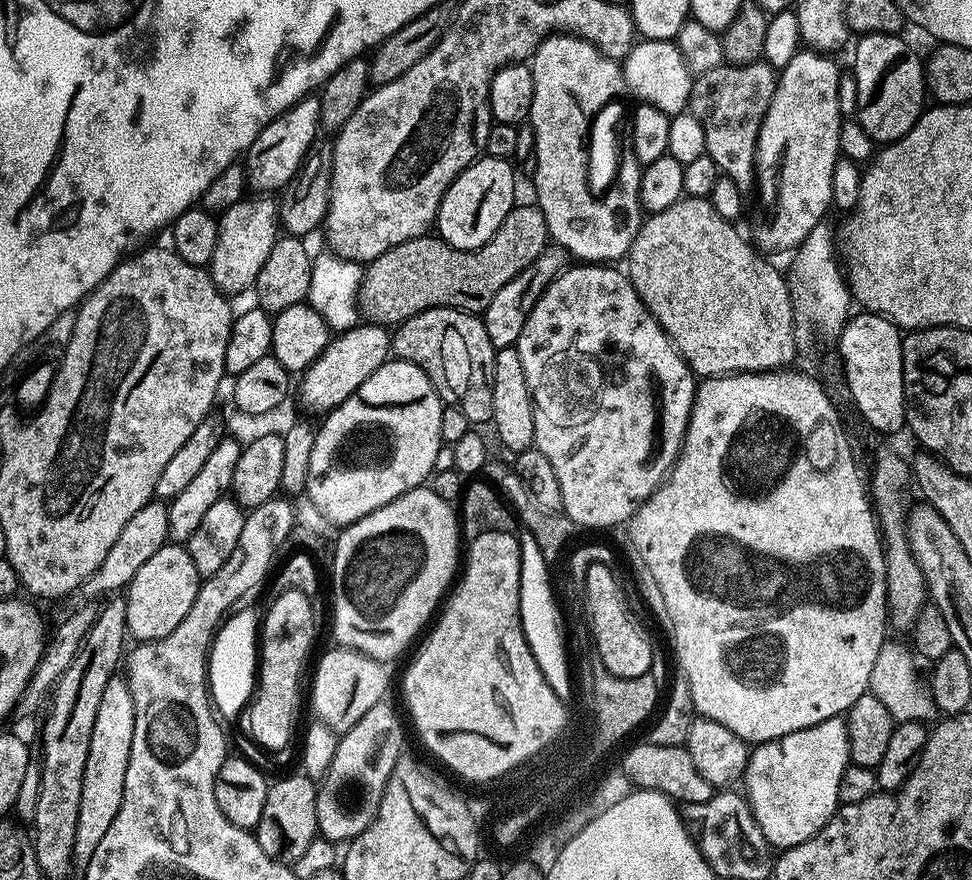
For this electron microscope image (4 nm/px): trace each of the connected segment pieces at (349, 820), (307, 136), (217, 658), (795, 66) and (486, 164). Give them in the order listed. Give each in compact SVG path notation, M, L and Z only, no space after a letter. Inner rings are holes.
M388 702L366 710L360 721L337 739L334 758L316 789L316 826L321 837L331 842L350 842L375 822L403 744L400 720Z
M309 94L303 100L290 106L278 118L274 118L254 138L246 153L246 171L248 183L257 193L272 192L274 188L283 189L296 179L300 165L308 154L312 143L318 139L321 131L320 123L320 97Z
M241 607L231 613L217 629L209 649L209 697L215 711L223 718L236 717L244 710L255 691L258 670L258 637L260 614L252 608Z
M801 50L794 54L794 58L790 58L790 62L784 68L779 69L778 79L776 82L776 89L774 90L774 98L770 102L770 106L764 115L764 121L760 127L758 134L758 142L756 143L756 179L755 183L758 185L758 192L760 188L760 200L768 207L768 216L772 221L768 224L768 229L765 230L764 236L768 239L768 244L772 248L792 248L795 249L800 246L810 230L814 226L818 226L825 219L828 208L833 207L832 203L832 179L834 178L834 166L837 160L841 159L842 153L840 150L840 125L842 117L839 112L838 102L838 86L842 75L842 68L832 61L831 55L825 54L820 50Z
M484 154L458 173L445 190L436 211L434 228L441 240L458 250L474 250L495 234L514 207L515 175L512 166L509 161Z

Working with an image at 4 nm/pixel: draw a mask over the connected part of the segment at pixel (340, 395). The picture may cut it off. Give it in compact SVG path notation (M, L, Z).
M364 322L341 331L337 336L340 336L337 340L336 337L329 339L323 354L302 373L304 400L312 408L331 410L346 402L346 398L350 398L350 394L354 394L354 390L358 390L358 386L362 386L362 382L374 374L374 370L390 359L393 337L387 327Z

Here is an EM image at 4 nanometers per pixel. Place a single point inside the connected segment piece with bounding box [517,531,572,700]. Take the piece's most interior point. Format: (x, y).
(538, 610)

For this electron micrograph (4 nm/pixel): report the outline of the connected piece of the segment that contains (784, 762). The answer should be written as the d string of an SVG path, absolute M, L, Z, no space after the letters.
M840 716L818 722L806 730L794 730L794 734L786 734L777 740L767 740L751 749L742 784L748 787L748 805L752 807L754 818L773 849L798 846L828 825L840 804L838 781L842 779L842 770L846 770L849 763L848 726Z

